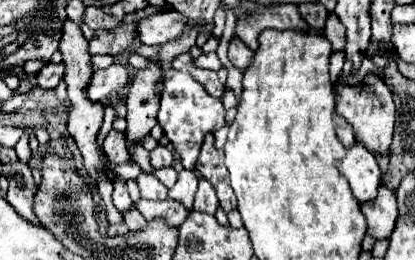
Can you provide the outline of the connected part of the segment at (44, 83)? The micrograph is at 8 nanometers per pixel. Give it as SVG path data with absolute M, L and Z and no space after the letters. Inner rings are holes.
M54 62L44 64L44 68L36 74L36 84L40 88L56 88L58 82L64 78L64 72L66 72L64 62L60 62L60 64L54 64Z

